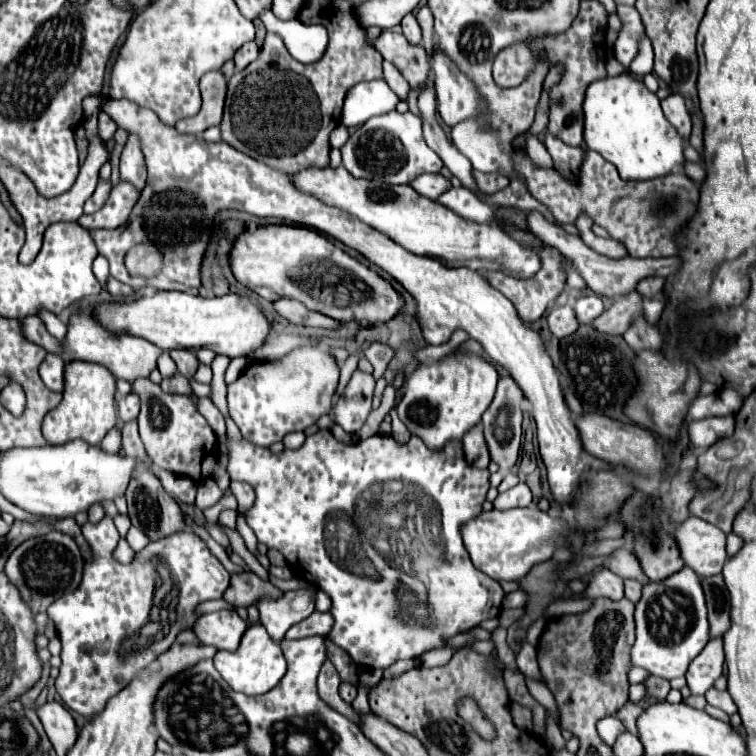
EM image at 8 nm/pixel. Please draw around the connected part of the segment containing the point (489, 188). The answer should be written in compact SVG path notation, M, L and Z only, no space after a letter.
M473 170L473 176L475 176L477 188L485 194L495 194L497 190L503 190L509 184L509 178L501 174L483 174L483 172Z

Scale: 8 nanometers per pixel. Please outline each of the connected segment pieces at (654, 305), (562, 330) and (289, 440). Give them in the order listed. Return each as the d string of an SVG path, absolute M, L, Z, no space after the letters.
M647 298L647 304L645 304L645 316L647 316L647 320L651 324L657 324L663 308L665 308L665 304L663 304L661 298Z
M571 306L551 310L547 316L547 324L549 324L549 330L553 332L553 336L557 336L557 338L569 336L571 332L575 332L579 328L575 310Z
M293 432L289 436L283 438L283 445L285 449L297 449L301 447L306 439L304 432Z

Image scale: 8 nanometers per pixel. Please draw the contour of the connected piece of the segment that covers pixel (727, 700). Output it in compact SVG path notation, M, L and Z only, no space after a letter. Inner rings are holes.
M709 688L709 690L705 692L705 698L707 698L707 704L711 704L711 706L715 706L715 708L721 708L721 710L727 712L729 716L737 712L737 706L735 706L735 702L731 700L731 696L729 696L727 690L721 692L721 690L717 690L717 688Z

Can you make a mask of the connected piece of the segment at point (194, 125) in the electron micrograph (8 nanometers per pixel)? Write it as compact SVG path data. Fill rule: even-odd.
M215 70L207 72L201 78L201 96L203 96L203 106L197 116L179 120L175 128L181 134L201 134L211 126L219 126L221 116L223 116L223 104L225 104L225 92L227 92L227 80L225 76Z

